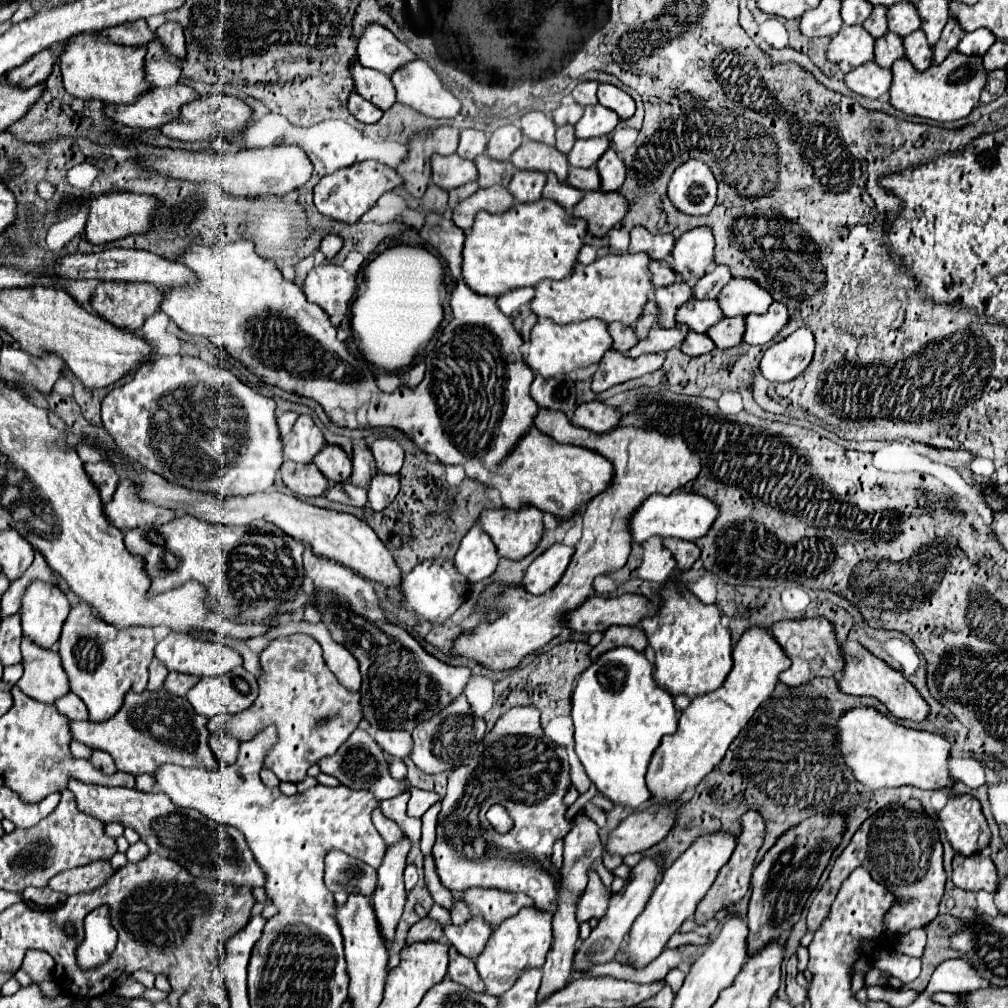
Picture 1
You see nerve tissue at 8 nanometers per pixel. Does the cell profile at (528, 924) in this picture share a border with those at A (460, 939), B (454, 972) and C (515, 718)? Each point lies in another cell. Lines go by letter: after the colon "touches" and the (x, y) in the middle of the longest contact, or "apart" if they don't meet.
A: touches (484, 946)
B: touches (479, 975)
C: touches (543, 909)

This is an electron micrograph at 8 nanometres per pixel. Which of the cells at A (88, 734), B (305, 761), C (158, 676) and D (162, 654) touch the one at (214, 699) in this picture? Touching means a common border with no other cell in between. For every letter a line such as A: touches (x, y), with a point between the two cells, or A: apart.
A: touches (194, 708)
B: touches (253, 701)
C: apart
D: touches (215, 675)

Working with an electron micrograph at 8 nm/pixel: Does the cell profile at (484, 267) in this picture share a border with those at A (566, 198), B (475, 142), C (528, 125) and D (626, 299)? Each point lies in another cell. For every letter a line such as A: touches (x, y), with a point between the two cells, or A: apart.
A: touches (557, 203)
B: apart
C: apart
D: touches (556, 279)

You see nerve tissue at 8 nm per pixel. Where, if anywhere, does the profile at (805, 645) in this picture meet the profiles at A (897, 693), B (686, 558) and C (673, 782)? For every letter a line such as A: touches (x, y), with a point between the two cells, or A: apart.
A: touches (843, 660)
B: apart
C: touches (783, 650)

